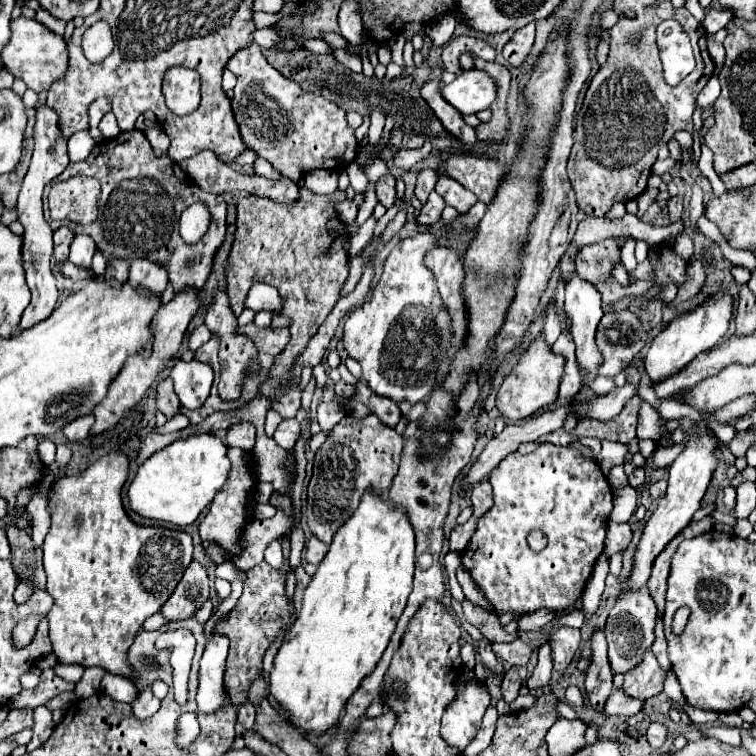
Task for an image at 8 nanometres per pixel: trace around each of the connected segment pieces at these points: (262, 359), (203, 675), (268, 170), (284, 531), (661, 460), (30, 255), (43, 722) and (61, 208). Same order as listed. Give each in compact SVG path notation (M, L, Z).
M249 323L247 327L239 327L239 333L245 333L247 337L251 337L251 341L257 347L259 365L265 371L269 371L275 355L281 353L289 341L289 329L259 329L253 323Z
M213 635L207 643L201 669L199 669L199 689L197 689L197 707L199 713L215 713L225 705L225 659L227 659L227 637Z
M263 159L255 161L255 173L263 175L267 179L277 179L277 181L279 181L279 177L283 177L283 173L277 173L277 169L269 161L263 161Z
M277 511L273 519L253 519L245 529L243 551L233 557L233 563L241 569L251 569L263 561L263 551L273 539L289 535L293 517L287 517L283 511Z
M673 445L673 447L659 447L659 449L655 449L655 453L653 453L653 457L651 457L651 461L653 461L653 465L659 469L659 467L669 467L675 459L677 459L677 455L683 451L683 445Z
M39 107L37 109L37 123L34 127L34 149L33 159L29 165L29 171L25 175L25 181L21 185L19 191L19 203L17 203L17 211L19 211L19 221L25 227L23 233L23 265L25 265L25 275L27 275L27 285L31 289L31 303L27 305L27 309L23 311L21 329L33 327L35 323L47 319L51 315L51 311L55 309L59 291L55 285L55 275L51 271L51 253L53 253L53 229L47 225L47 221L43 219L43 201L41 201L41 193L45 189L45 185L59 176L69 164L69 156L67 153L67 141L63 139L58 126L58 115L51 107Z
M39 705L35 707L35 725L33 725L33 739L29 741L27 745L27 751L33 751L37 749L39 745L43 745L51 731L53 731L53 719L51 719L51 711L45 707L45 705Z
M73 177L55 183L49 193L51 219L91 225L99 211L99 193L99 181L91 177Z

